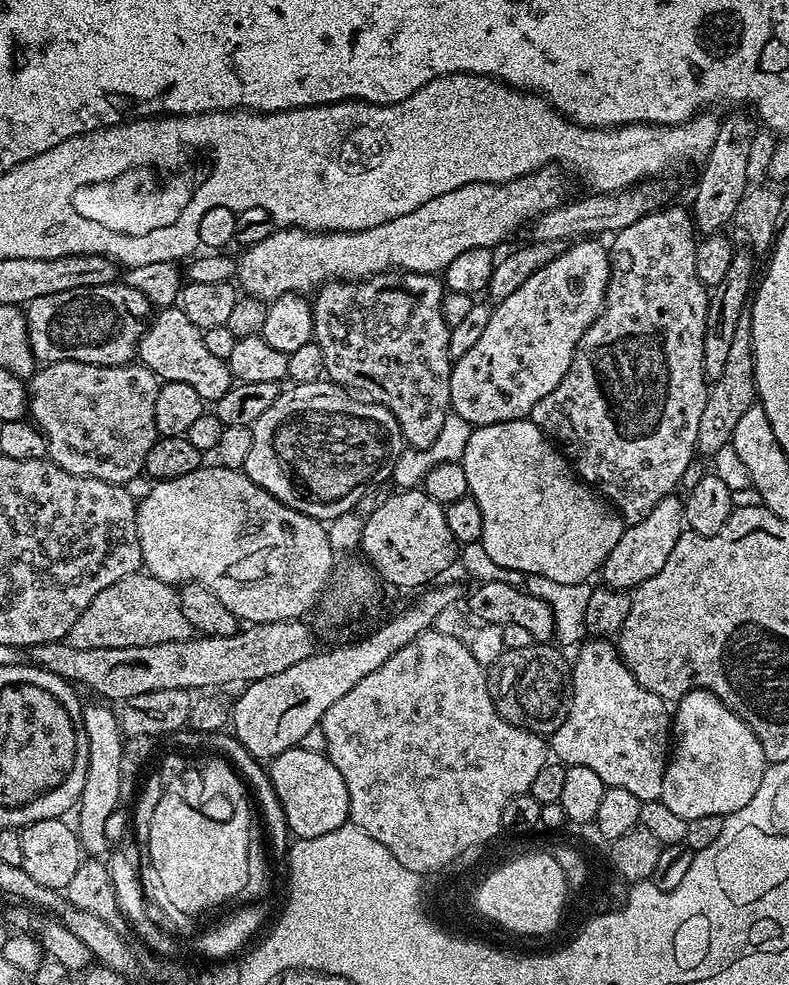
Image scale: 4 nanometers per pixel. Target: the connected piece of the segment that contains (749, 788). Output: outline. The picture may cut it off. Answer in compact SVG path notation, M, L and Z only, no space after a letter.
M695 688L675 701L670 736L674 743L659 799L670 806L678 818L689 821L706 818L706 814L726 817L742 810L742 806L754 798L754 790L758 790L766 767L762 742L754 738L754 730L750 730L750 726L746 726L746 722L742 722L742 718L731 712L715 694Z

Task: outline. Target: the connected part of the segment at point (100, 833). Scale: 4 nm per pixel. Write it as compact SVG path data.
M89 703L84 710L84 727L88 729L88 773L86 774L86 786L82 786L78 811L75 813L76 820L74 819L74 827L80 838L81 849L92 858L103 857L109 851L107 828L121 807L118 789L122 783L124 740L117 713L103 708L103 706L108 707L103 703L100 704L91 705Z

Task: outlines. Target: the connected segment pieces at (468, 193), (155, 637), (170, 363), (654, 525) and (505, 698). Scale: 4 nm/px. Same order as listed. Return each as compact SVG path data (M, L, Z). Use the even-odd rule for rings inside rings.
M549 166L539 168L537 172L532 172L528 176L511 180L508 184L474 183L458 186L458 190L450 190L450 194L442 194L438 198L430 198L430 202L422 202L418 210L410 210L410 214L402 214L402 218L394 218L382 226L374 226L361 232L317 234L306 232L302 228L274 230L270 238L262 238L262 242L258 242L253 248L244 248L241 251L235 279L245 297L271 302L291 292L311 293L325 282L366 280L369 276L379 276L380 273L389 270L443 273L444 268L450 266L454 258L458 258L458 254L466 254L466 250L471 248L495 249L496 244L510 239L524 223L527 225L536 220L541 213L559 207L566 195L555 172L557 171Z
M138 571L122 578L122 582L114 582L114 586L106 586L106 590L94 597L68 631L66 640L78 650L94 650L158 646L162 642L191 640L193 635L194 629L186 622L186 614L182 614L179 591L173 585Z
M179 306L159 309L151 317L140 338L138 360L161 381L173 380L194 386L194 390L198 390L198 394L206 402L222 398L222 394L226 394L226 390L230 390L234 383L228 361L214 358L214 354L206 350L203 331L194 326L194 322L186 318L186 314L182 314Z
M673 494L662 498L646 514L646 518L637 524L627 525L618 538L618 546L610 550L610 554L604 559L602 569L603 583L612 590L635 590L646 578L654 578L658 570L670 558L670 550L674 550L674 542L678 542L680 535L686 530L684 523L684 500L679 495Z
M533 642L526 650L506 650L498 662L487 669L490 698L498 714L506 722L536 732L548 738L562 726L568 713L570 680L566 675L566 664L560 661L555 647L544 642Z

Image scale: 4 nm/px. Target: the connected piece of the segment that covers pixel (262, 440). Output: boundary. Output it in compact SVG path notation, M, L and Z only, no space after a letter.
M321 378L309 384L298 384L289 387L289 389L289 392L288 389L281 391L279 398L274 402L274 406L270 406L270 410L266 410L266 414L262 414L262 418L258 418L258 422L252 424L250 454L246 454L246 462L242 470L254 483L262 486L262 490L266 490L271 496L278 498L278 502L282 502L307 516L313 516L315 520L329 522L338 518L339 515L353 511L357 502L362 498L362 494L366 494L366 490L383 485L383 480L387 481L391 477L394 464L406 447L404 436L401 435L400 427L394 416L382 405L357 398L353 393L348 392L345 388L339 388L337 384L333 384L327 378Z

